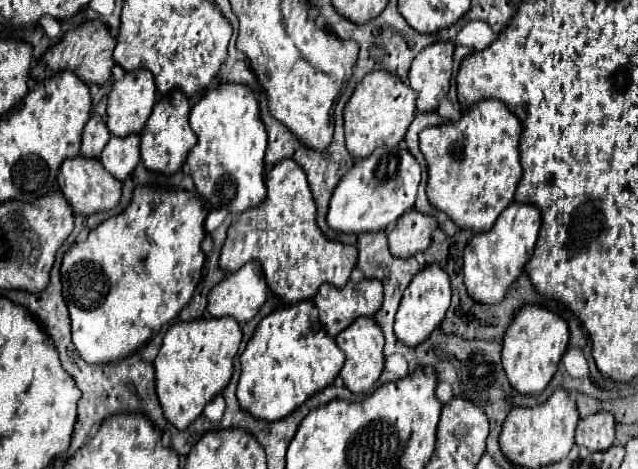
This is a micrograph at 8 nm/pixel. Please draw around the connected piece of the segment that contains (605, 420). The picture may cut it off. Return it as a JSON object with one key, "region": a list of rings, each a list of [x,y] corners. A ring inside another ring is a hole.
{"region":[[[598,412],[578,422],[576,444],[590,450],[608,450],[614,444],[614,416],[610,412]]]}

